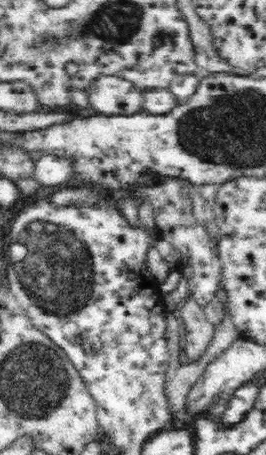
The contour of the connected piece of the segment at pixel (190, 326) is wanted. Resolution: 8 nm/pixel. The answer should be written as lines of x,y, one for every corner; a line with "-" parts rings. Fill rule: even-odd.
189,296
181,302
174,314
184,321
186,334
182,342
186,360
190,363
199,361
207,354
206,350
215,333
215,325
208,319
202,307

